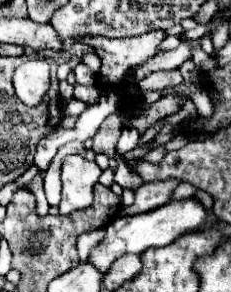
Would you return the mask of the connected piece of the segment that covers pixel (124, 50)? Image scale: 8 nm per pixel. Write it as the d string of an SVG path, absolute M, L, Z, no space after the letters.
M154 30L142 36L134 38L76 38L76 42L82 42L90 46L102 60L100 68L100 84L108 86L122 86L124 74L158 54L158 44L164 40L162 30Z

